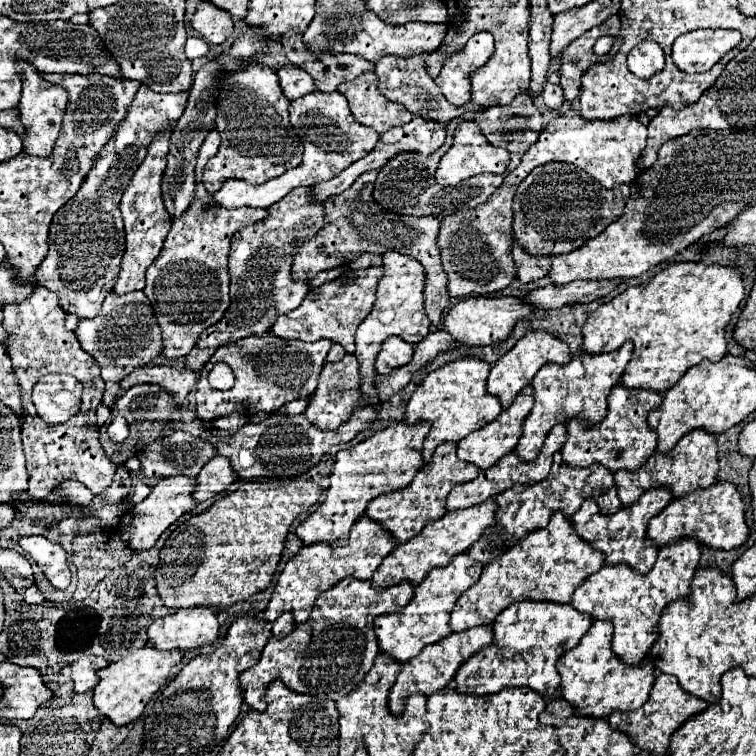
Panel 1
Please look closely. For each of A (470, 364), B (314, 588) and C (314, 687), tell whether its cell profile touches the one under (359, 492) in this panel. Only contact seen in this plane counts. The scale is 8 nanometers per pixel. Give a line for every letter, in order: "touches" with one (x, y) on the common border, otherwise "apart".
A: touches (425, 436)
B: touches (339, 544)
C: apart

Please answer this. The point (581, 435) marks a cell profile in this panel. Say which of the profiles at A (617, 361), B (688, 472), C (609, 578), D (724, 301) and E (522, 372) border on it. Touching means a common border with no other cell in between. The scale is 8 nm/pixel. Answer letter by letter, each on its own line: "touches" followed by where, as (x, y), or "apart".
A: touches (605, 414)
B: touches (637, 466)
C: apart
D: touches (641, 387)
E: apart

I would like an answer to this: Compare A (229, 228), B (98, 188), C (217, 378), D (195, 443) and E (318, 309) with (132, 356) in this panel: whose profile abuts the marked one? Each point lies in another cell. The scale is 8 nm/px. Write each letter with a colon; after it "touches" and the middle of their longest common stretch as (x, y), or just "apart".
A: touches (155, 319)
B: touches (99, 310)
C: apart
D: apart
E: apart

